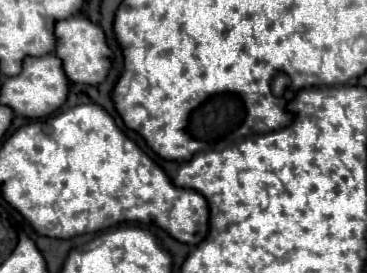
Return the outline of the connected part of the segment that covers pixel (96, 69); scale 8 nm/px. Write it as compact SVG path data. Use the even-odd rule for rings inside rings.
M82 16L58 20L56 28L56 50L54 54L62 60L66 78L74 84L100 84L110 70L110 48L100 26Z

